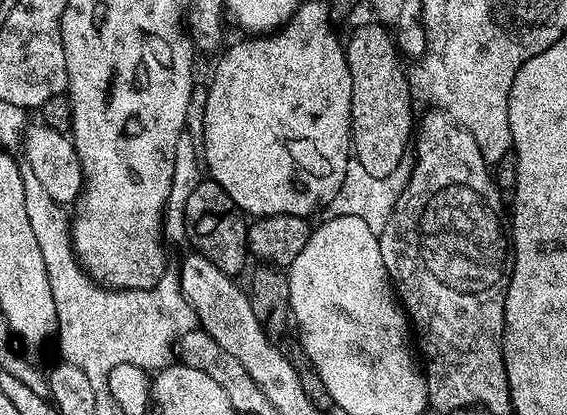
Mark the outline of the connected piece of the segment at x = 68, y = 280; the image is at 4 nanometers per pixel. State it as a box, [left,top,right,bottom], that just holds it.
[20,162,126,390]

